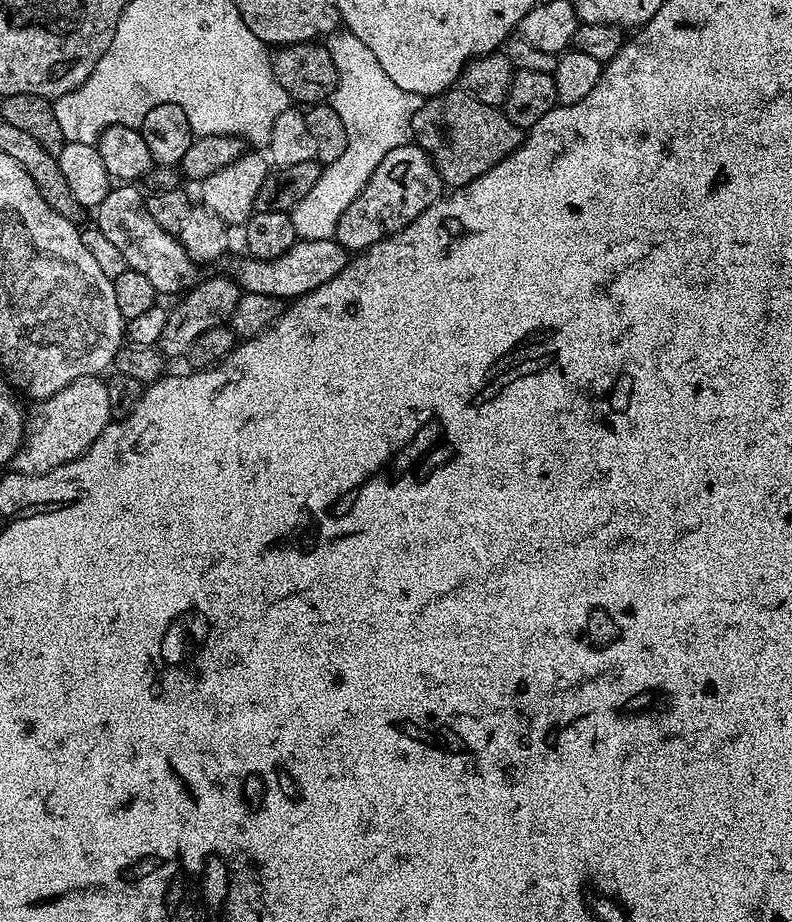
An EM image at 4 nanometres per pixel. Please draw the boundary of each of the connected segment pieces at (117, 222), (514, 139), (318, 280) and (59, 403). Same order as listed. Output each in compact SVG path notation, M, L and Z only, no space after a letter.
M124 182L109 188L106 198L102 198L102 202L94 209L94 216L94 227L106 234L106 239L122 253L122 258L126 258L130 268L138 270L138 274L145 276L154 285L157 294L180 294L193 283L192 275L197 265L188 256L188 251L179 239L173 233L162 230L162 226L150 218L148 201L139 187Z
M449 90L421 103L412 120L412 136L432 159L445 185L459 186L486 174L486 170L509 156L519 146L522 130L500 108L478 102L469 92Z
M297 239L286 254L282 254L273 260L254 260L244 258L244 261L236 268L234 279L244 292L254 294L266 294L276 296L279 300L291 302L298 296L304 296L307 292L313 292L318 286L330 282L334 274L338 274L350 259L347 248L343 248L338 241L330 240L302 240Z
M87 376L70 382L58 394L37 400L24 417L24 442L11 462L15 471L27 476L41 476L82 455L106 430L113 419L107 383L100 376Z

